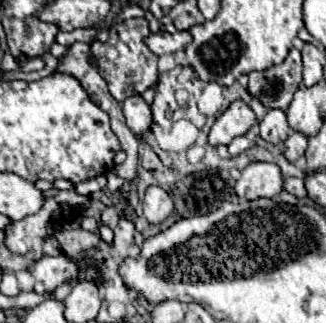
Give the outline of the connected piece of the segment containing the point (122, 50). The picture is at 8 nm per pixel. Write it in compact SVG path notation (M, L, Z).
M128 18L128 20L122 20L122 22L114 24L110 28L106 42L94 40L90 44L90 52L92 52L92 56L94 56L96 64L98 64L98 70L100 70L102 78L108 82L110 94L118 102L126 100L134 92L142 94L146 88L154 86L156 80L158 80L158 68L156 68L158 56L152 54L148 50L148 46L144 44L146 36L148 36L146 18Z

